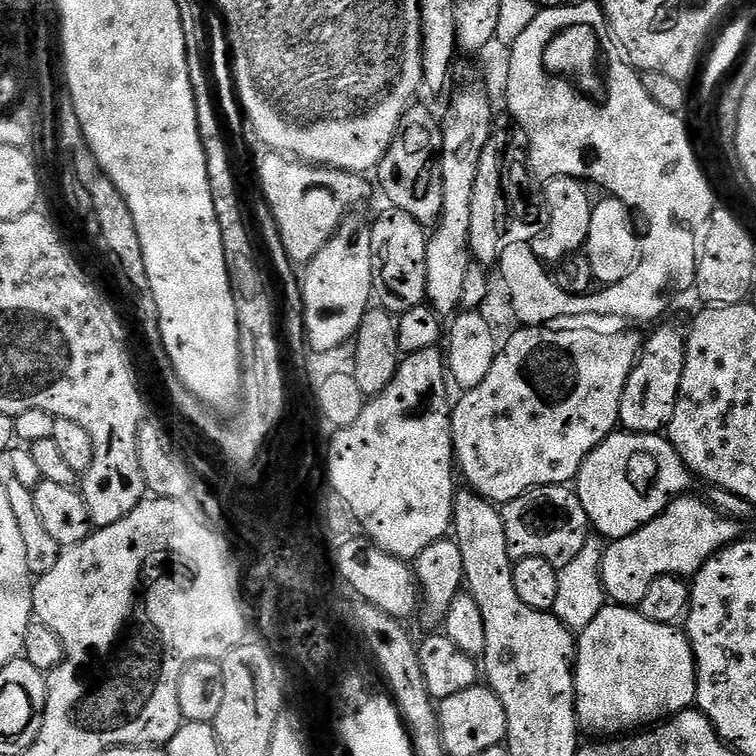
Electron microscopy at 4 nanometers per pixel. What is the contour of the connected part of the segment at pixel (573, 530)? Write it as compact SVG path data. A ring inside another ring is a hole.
M562 484L531 488L526 494L503 505L502 515L506 526L508 553L512 555L513 561L538 556L546 558L546 562L563 566L590 539L588 515L582 502L571 487Z

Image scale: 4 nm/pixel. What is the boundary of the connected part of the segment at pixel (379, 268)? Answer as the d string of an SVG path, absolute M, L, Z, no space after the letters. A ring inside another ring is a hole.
M387 210L372 225L372 259L378 284L384 287L387 307L403 314L409 308L425 303L426 250L429 233L425 225L419 224L410 214L399 210ZM397 308L397 309L396 309Z

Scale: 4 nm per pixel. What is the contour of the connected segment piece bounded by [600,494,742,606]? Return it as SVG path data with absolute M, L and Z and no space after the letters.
M692 495L677 496L669 504L666 511L658 514L650 522L646 522L646 526L634 530L634 534L630 534L626 538L611 541L605 547L602 566L600 567L600 577L604 583L607 599L613 605L639 606L643 596L646 594L646 590L650 590L650 582L654 582L654 578L658 578L659 576L695 577L702 565L719 548L725 548L728 544L733 544L734 541L741 539L741 521L739 519L729 518L721 514L707 499L704 499L705 501L699 500L698 497Z

